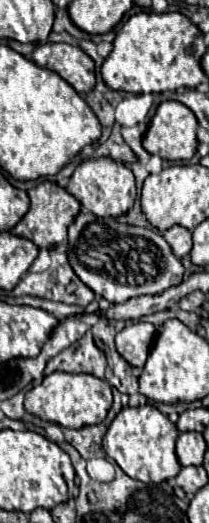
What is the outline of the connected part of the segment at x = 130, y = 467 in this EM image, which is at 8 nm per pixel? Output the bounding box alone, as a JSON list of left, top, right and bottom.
[102,405,182,483]

